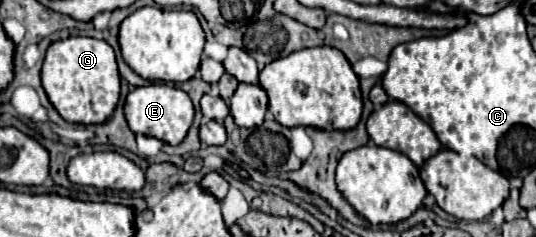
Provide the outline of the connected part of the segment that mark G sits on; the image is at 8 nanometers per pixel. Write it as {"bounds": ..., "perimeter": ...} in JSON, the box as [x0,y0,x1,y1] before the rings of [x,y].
{"bounds":[41,37,121,125],"perimeter":[[[69,37],[55,41],[45,55],[41,81],[59,115],[77,125],[101,125],[109,121],[121,95],[121,79],[113,47],[91,37]]]}

